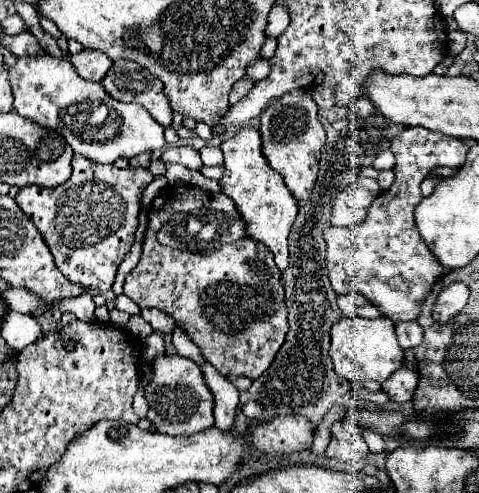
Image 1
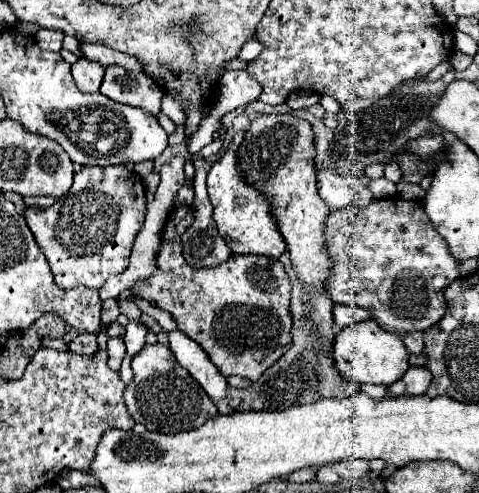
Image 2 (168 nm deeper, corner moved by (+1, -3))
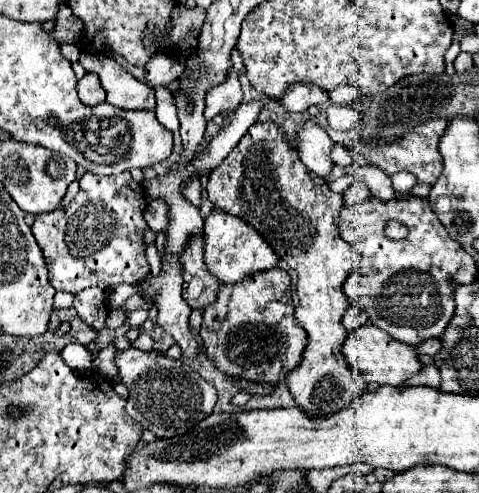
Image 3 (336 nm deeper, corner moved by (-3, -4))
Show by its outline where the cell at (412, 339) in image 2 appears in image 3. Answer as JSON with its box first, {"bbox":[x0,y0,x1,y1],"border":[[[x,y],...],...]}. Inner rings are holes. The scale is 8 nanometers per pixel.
{"bbox":[418,338,442,356],"border":[[[432,338],[432,340],[426,340],[426,342],[422,342],[422,344],[418,346],[418,352],[420,352],[420,354],[434,356],[434,354],[438,354],[438,352],[440,352],[440,348],[442,348],[440,340],[438,340],[438,338]]]}

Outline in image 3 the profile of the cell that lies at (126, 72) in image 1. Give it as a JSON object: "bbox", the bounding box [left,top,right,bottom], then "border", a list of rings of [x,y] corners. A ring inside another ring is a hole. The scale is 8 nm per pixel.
{"bbox":[80,54,154,110],"border":[[[80,54],[80,64],[100,78],[106,90],[106,102],[122,110],[154,110],[154,90],[132,78],[120,64],[104,54]]]}

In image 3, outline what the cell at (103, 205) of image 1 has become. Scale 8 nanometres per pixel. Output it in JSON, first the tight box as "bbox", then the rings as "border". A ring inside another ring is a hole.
{"bbox":[32,172,150,294],"border":[[[86,172],[80,178],[80,192],[76,198],[66,206],[66,210],[56,212],[44,212],[36,216],[36,222],[32,224],[32,234],[42,248],[46,268],[50,272],[50,284],[56,290],[78,294],[80,290],[88,286],[98,286],[100,290],[106,290],[116,284],[138,284],[150,274],[150,266],[144,256],[144,232],[146,232],[146,196],[142,190],[142,184],[134,182],[130,172],[118,174],[118,176],[98,176],[92,172]]]}

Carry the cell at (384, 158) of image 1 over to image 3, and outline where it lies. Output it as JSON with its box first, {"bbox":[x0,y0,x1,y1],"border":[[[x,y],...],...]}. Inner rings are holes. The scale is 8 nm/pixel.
{"bbox":[390,172,418,192],"border":[[[396,172],[390,176],[392,178],[392,190],[394,192],[408,192],[418,180],[410,172]]]}

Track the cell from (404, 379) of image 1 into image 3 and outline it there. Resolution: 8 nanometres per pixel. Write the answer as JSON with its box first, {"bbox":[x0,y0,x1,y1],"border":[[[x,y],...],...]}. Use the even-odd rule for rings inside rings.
{"bbox":[406,364,440,388],"border":[[[428,364],[424,366],[426,370],[418,372],[412,380],[406,382],[406,386],[432,386],[432,388],[438,388],[440,386],[440,372],[434,364]]]}

